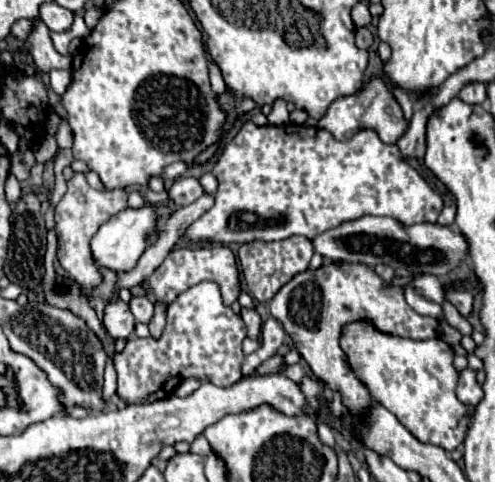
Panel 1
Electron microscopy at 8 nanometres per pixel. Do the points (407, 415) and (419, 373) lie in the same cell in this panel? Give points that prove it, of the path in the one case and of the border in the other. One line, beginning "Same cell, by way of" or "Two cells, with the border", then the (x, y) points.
Same cell, by way of (415, 402)

